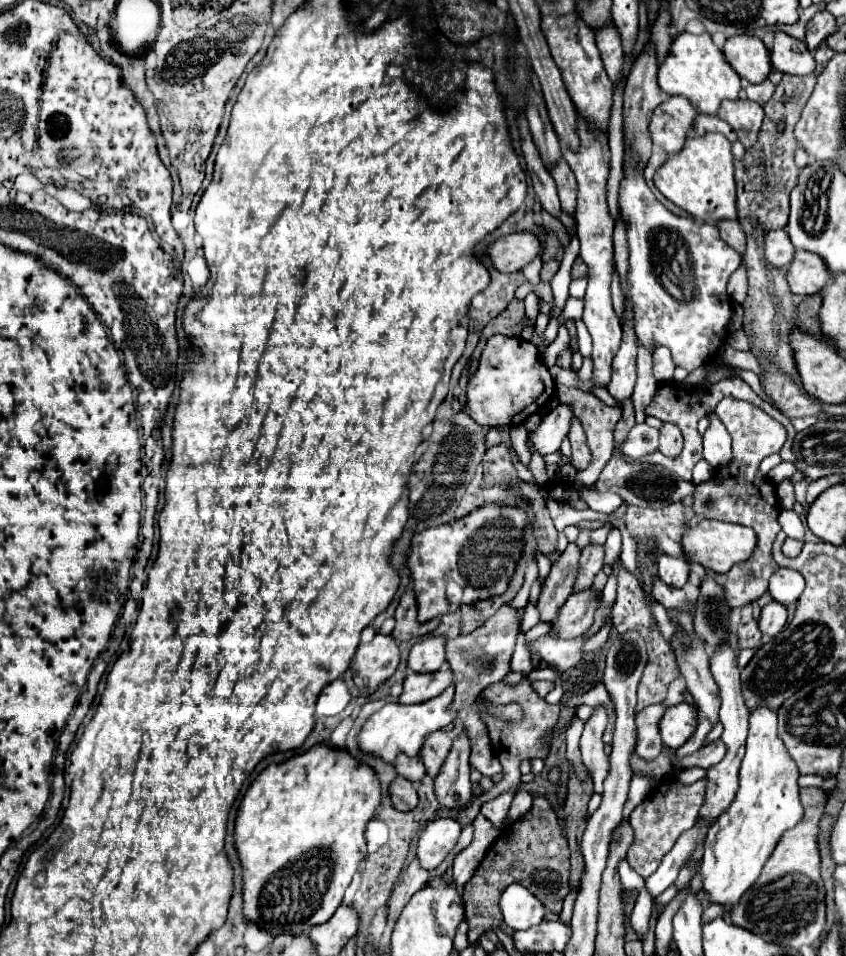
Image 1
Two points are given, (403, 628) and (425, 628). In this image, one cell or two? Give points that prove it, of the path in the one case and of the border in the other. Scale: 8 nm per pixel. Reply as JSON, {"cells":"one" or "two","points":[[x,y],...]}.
{"cells":"one","points":[[414,629]]}

